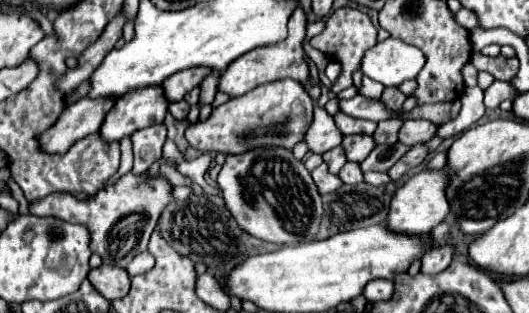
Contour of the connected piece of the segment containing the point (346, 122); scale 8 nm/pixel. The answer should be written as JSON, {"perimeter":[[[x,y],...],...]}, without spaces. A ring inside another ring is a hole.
{"perimeter":[[[336,113],[334,115],[334,121],[336,121],[336,127],[344,133],[344,135],[356,135],[356,133],[368,133],[372,135],[374,129],[376,129],[376,123],[374,121],[364,121],[364,119],[352,119],[344,113]]]}

